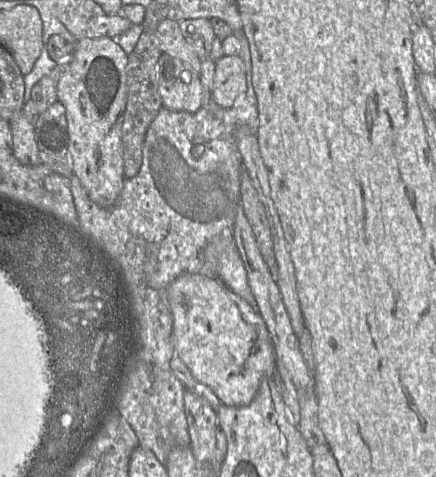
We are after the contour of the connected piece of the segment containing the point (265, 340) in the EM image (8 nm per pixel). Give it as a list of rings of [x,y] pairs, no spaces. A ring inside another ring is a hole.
[[[184,273],[180,275],[169,285],[167,298],[173,316],[173,342],[176,355],[183,361],[198,382],[212,390],[222,405],[230,407],[249,405],[255,398],[262,379],[265,376],[271,376],[275,368],[275,354],[271,337],[260,314],[253,309],[249,303],[224,285],[218,278],[203,274]]]

